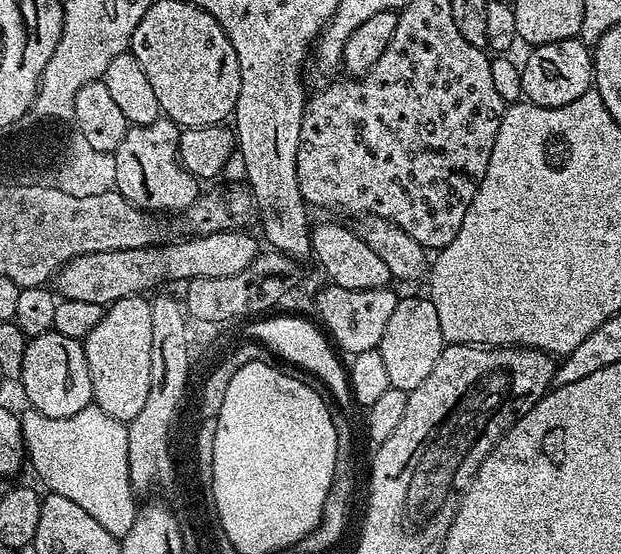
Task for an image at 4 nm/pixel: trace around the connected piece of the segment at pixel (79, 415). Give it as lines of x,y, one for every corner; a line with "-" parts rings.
95,404
63,419
51,419
32,407
26,410
20,418
27,461
41,476
46,485
44,488
83,507
83,511
87,511
87,515
91,515
91,519
95,519
95,523
111,536
125,537
127,531
131,531
131,523
135,523
139,508
129,478
126,422
111,419
107,411

